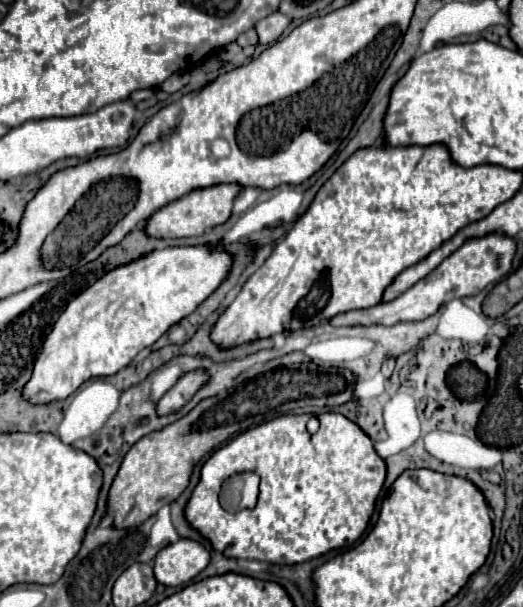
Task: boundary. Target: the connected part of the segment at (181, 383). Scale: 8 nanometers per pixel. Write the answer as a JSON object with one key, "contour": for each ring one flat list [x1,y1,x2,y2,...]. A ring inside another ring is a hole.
{"contour":[[188,372,186,376,182,376,160,400,158,400,158,414,170,414,178,408,182,408,182,404,206,382,206,374,202,372]]}

